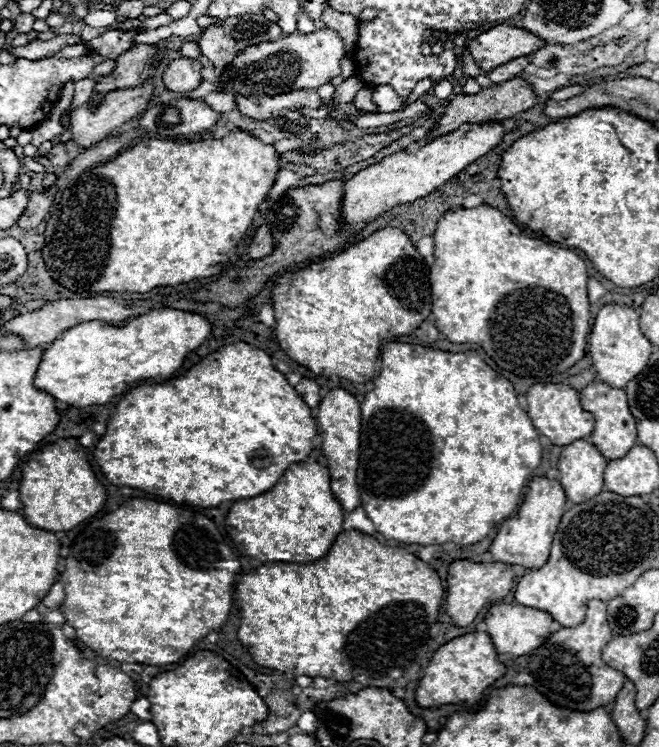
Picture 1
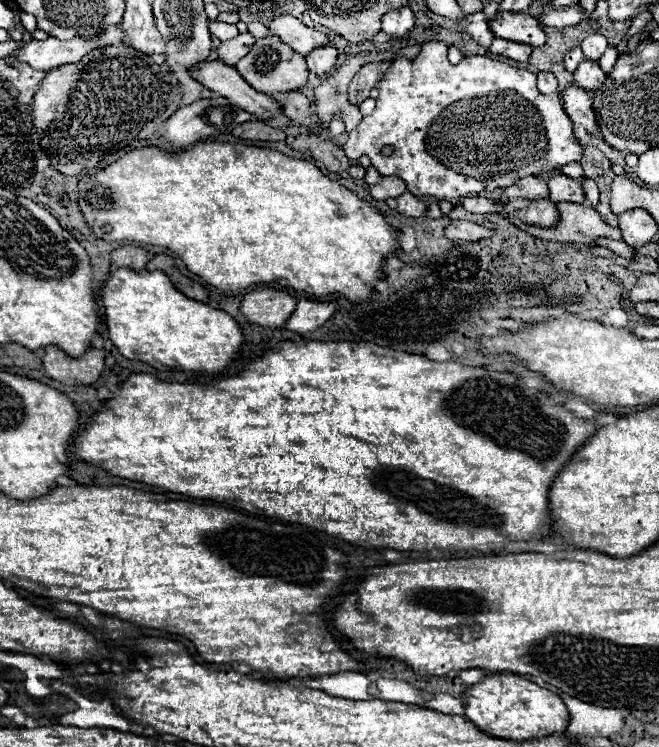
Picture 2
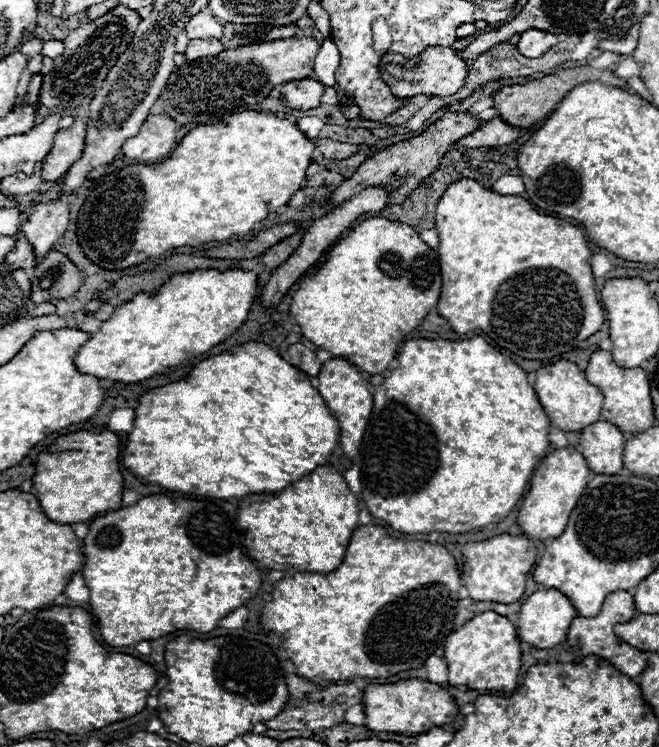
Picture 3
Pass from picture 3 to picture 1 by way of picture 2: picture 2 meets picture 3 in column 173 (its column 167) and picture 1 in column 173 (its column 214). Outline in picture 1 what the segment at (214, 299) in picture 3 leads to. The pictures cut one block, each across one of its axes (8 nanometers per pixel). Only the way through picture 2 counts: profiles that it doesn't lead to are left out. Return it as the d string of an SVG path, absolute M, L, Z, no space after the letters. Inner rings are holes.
M174 308L152 310L150 314L132 318L126 324L116 324L116 326L104 324L102 320L76 324L74 328L66 330L62 336L58 336L58 340L54 340L54 344L50 344L44 350L38 372L34 376L34 386L70 406L104 404L112 396L122 394L126 390L126 382L174 374L180 368L186 354L192 352L194 348L198 348L208 338L208 334L210 334L210 324L206 322L204 316L190 314L184 310L174 310Z

